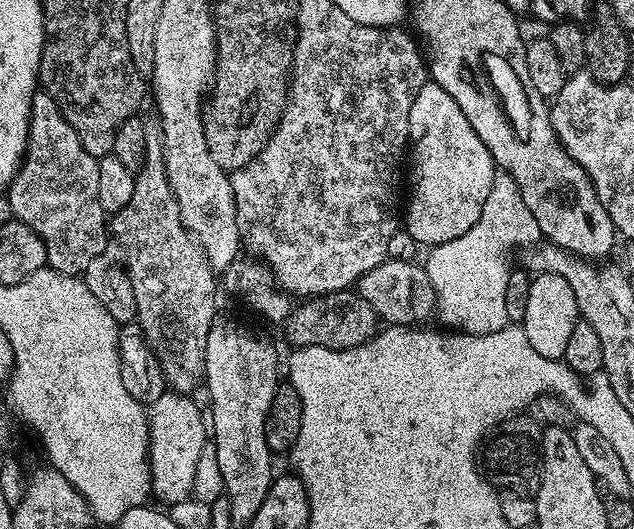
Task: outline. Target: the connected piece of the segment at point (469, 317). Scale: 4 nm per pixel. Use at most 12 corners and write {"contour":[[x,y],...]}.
{"contour":[[497,172],[478,223],[423,267],[449,330],[509,324],[508,256],[540,237]]}

